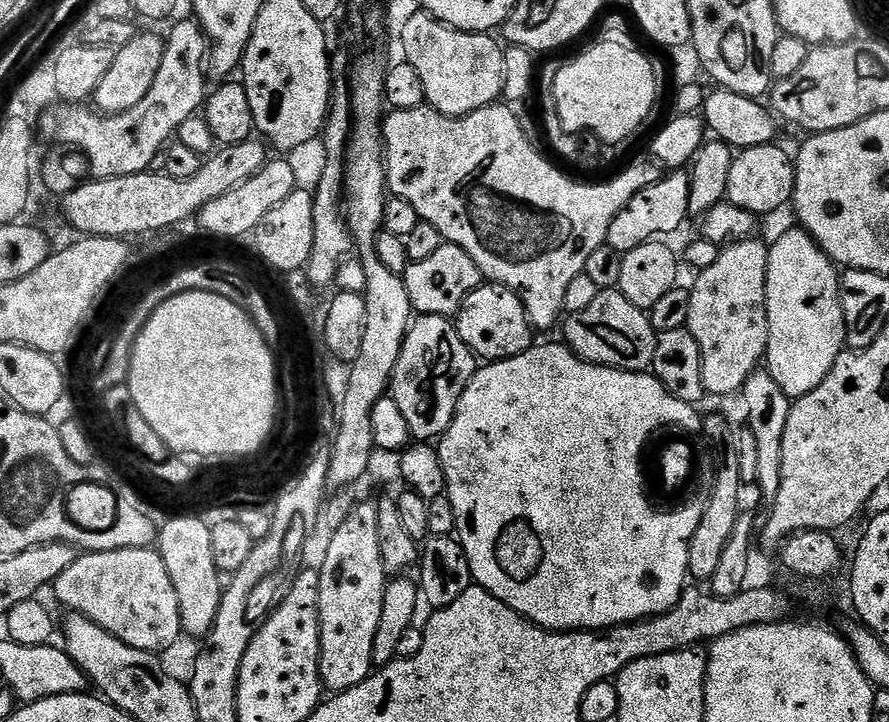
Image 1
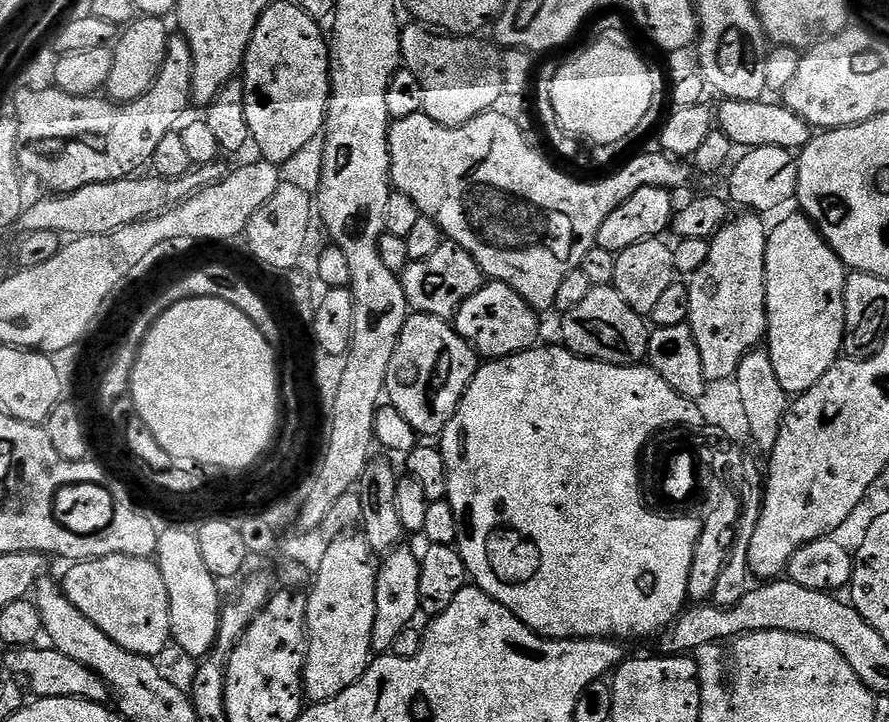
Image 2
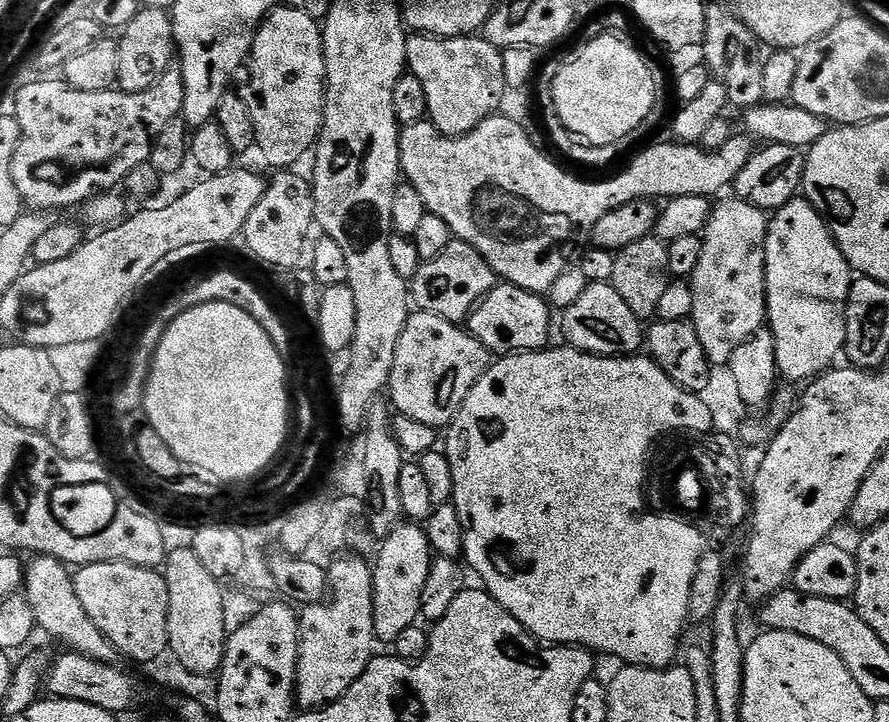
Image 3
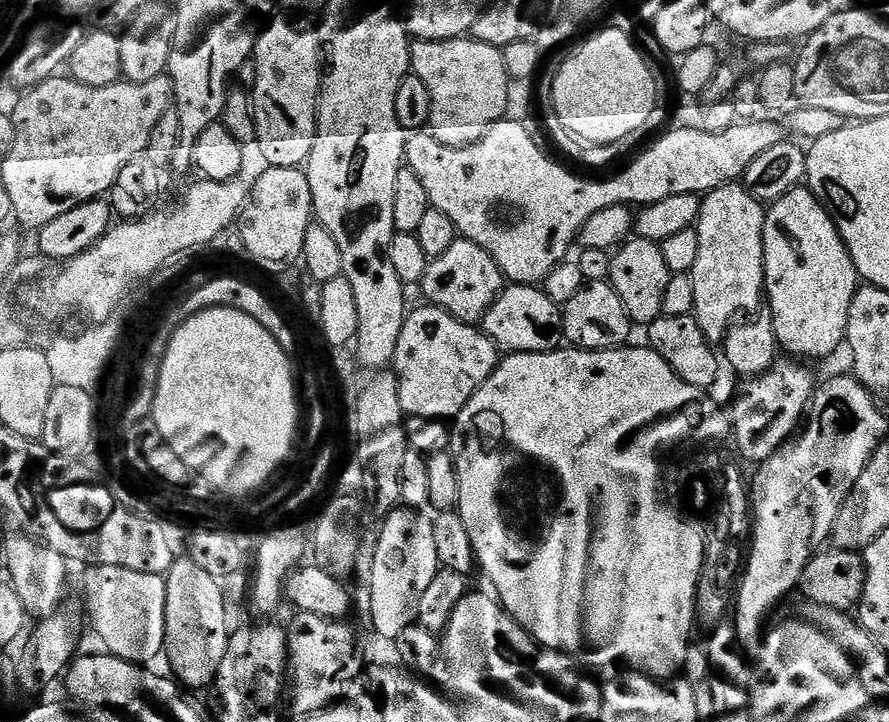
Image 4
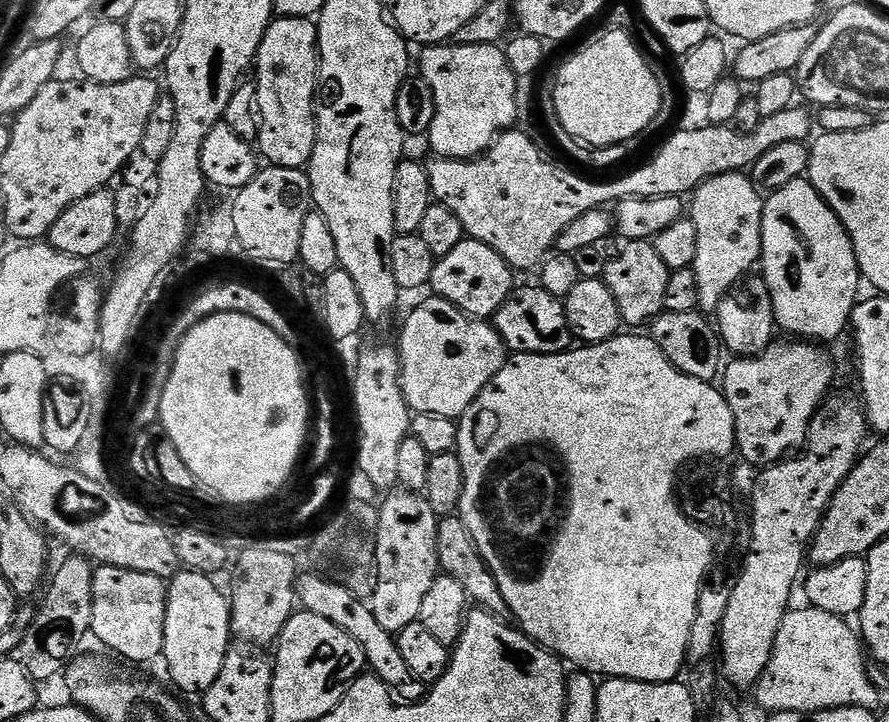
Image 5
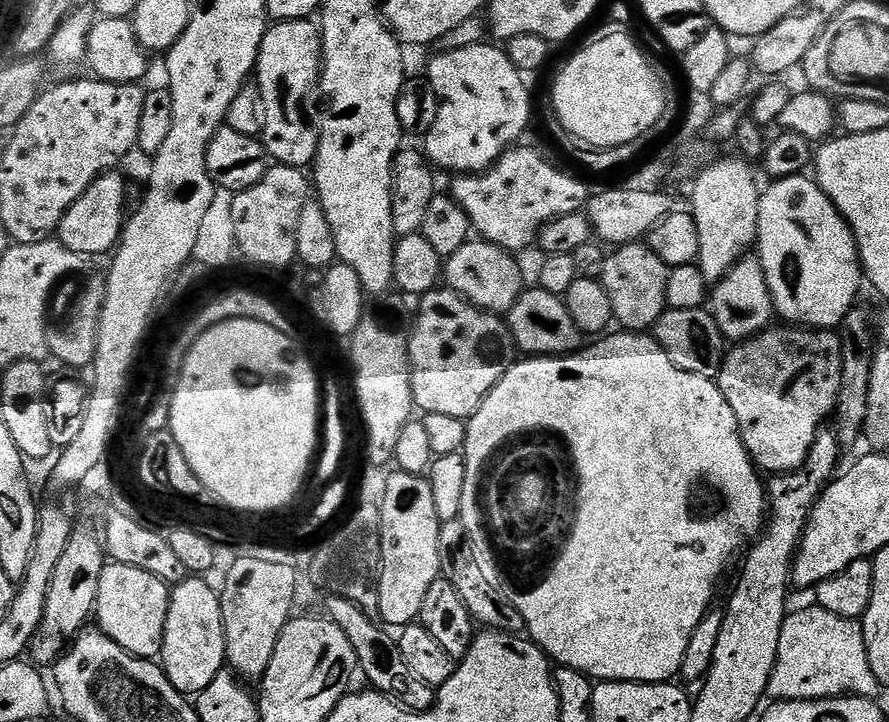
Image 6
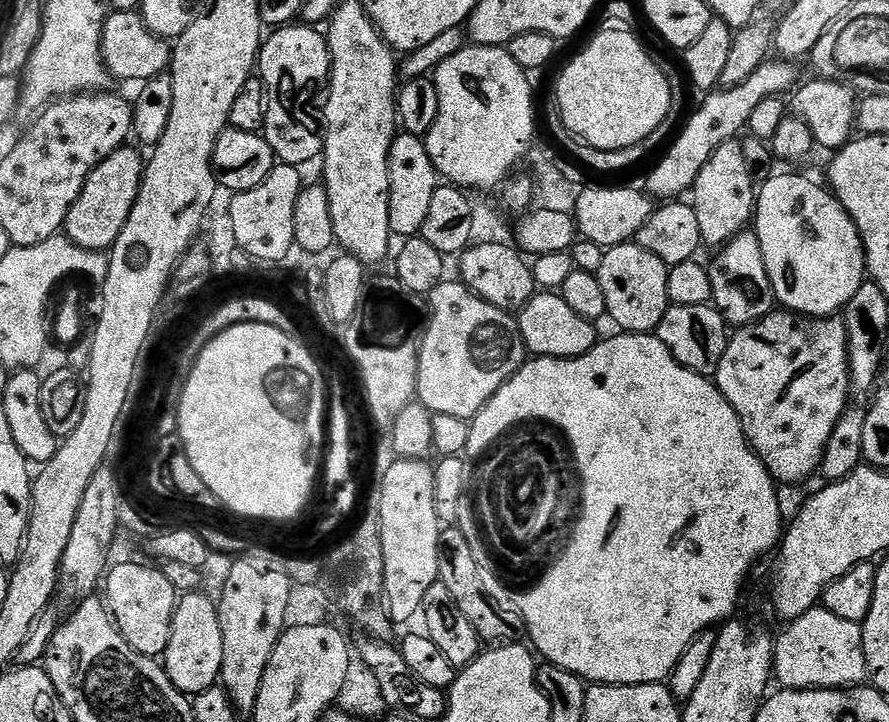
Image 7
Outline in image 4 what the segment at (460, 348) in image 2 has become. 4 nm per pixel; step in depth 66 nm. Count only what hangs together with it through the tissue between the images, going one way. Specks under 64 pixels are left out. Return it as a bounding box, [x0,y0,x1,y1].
[394,306,502,422]

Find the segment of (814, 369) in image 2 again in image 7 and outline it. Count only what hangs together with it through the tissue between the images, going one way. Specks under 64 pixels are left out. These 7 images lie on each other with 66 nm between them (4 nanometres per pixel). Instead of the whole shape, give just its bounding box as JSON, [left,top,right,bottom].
[754,175,866,318]

